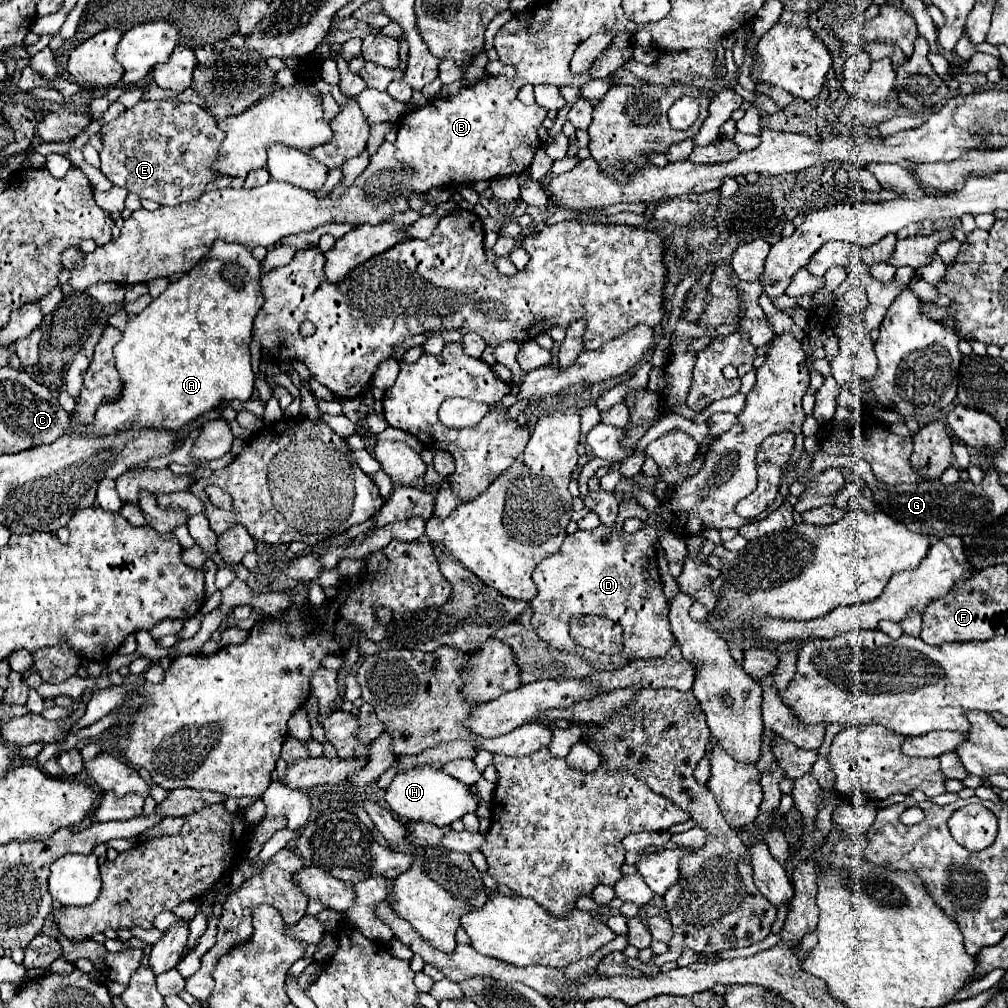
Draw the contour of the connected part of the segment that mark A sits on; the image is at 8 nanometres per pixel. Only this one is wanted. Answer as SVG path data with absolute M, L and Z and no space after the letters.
M217 240L213 250L201 258L195 268L187 274L181 276L181 280L177 282L171 282L167 286L167 290L157 296L141 314L133 316L127 324L127 330L123 332L123 338L119 340L117 348L115 348L115 360L117 360L117 372L121 376L121 396L113 402L107 402L107 404L101 404L101 408L97 408L97 414L95 414L95 420L93 424L85 426L85 424L71 424L71 428L67 430L67 434L113 434L117 430L127 430L127 428L165 428L165 430L179 430L181 426L185 426L187 422L199 418L201 414L217 408L221 402L231 402L231 400L249 400L251 398L251 392L253 392L253 384L255 384L255 376L253 376L253 370L251 370L251 354L249 354L249 342L251 342L251 334L253 334L253 320L259 312L259 308L263 306L263 294L261 294L261 286L259 286L259 262L251 256L251 252L241 246L241 244L227 244L223 240Z

